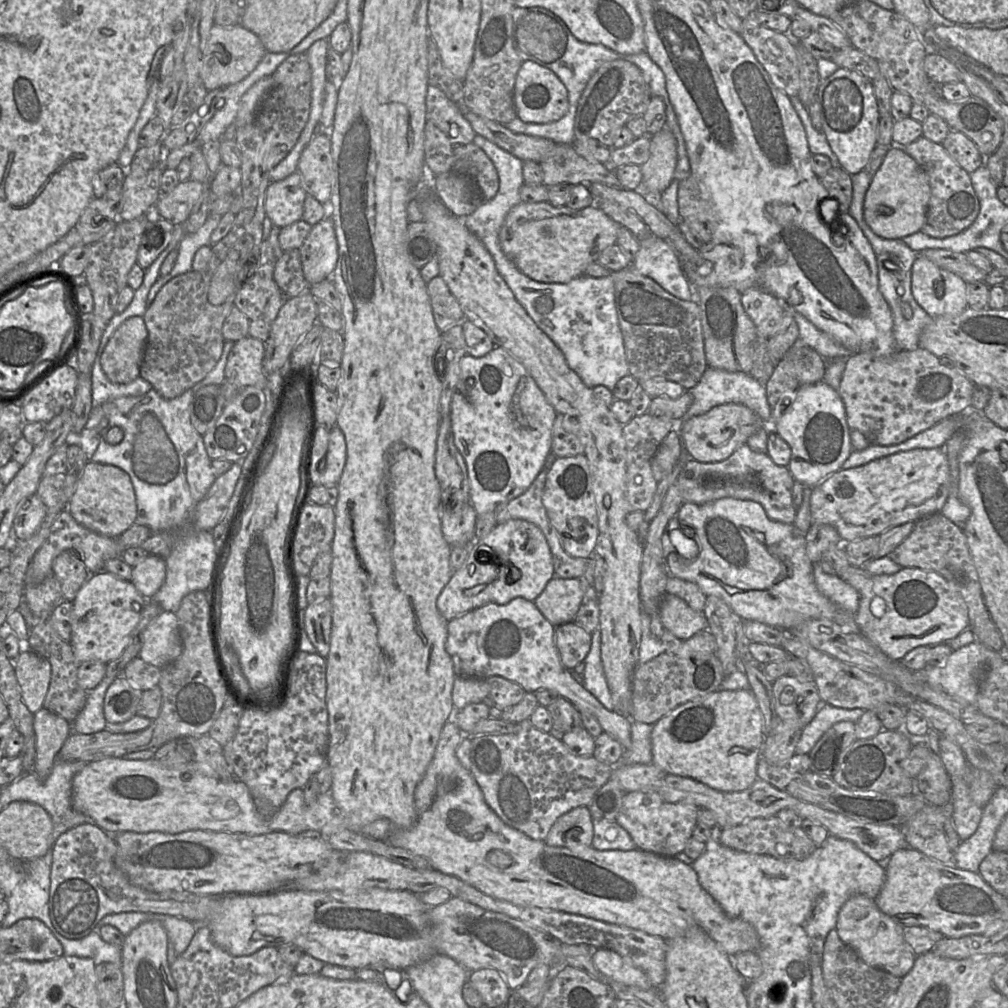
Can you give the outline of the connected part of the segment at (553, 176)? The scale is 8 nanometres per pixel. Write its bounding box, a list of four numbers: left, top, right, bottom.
[540,144,621,188]

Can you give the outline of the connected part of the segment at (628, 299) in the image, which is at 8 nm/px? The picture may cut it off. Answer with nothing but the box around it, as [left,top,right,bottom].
[611,266,708,389]

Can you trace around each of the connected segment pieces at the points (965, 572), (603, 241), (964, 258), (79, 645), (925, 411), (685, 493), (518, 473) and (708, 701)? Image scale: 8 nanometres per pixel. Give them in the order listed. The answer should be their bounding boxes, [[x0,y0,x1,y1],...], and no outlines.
[[888,513,1005,655],[499,202,622,283],[921,249,988,283],[71,571,148,664],[837,347,974,446],[677,444,796,524],[450,346,557,515],[651,689,765,792]]

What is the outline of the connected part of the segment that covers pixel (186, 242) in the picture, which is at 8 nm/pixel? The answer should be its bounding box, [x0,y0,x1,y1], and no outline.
[147,215,222,304]

